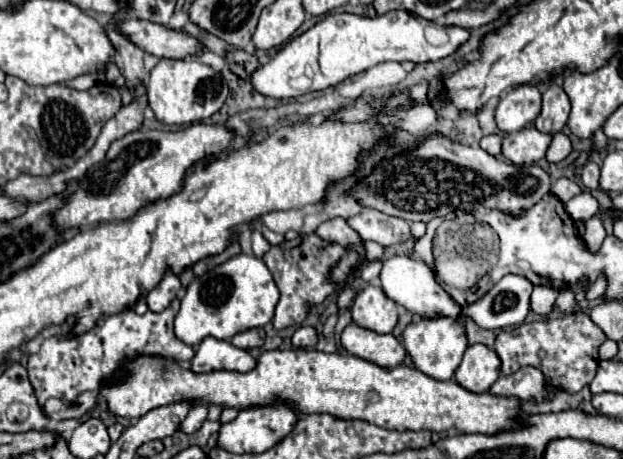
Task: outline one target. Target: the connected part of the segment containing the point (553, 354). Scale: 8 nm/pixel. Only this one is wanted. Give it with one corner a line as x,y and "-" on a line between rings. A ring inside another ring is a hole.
581,311
543,323
523,323
517,329
503,331
497,335
495,351
503,361
503,375
511,375
523,365
533,365
541,369
545,377
553,381
555,387
565,389
569,393
577,393
595,377
599,363
597,349
605,339
605,333
589,319
589,311
-
539,351
545,351
547,355
541,357

